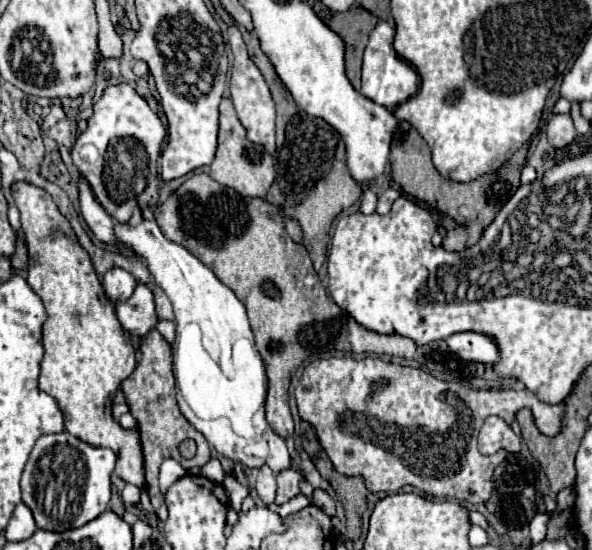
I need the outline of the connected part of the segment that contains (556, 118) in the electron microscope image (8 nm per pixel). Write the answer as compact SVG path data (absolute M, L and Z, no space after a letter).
M556 113L548 121L548 141L554 149L566 147L576 139L576 129L570 113Z

